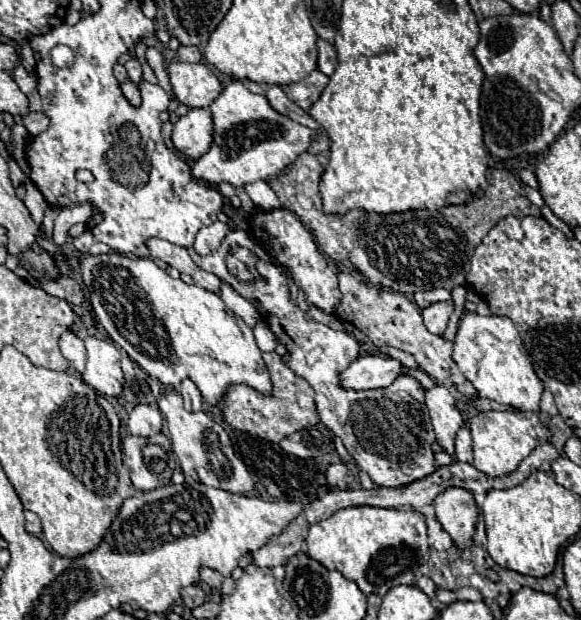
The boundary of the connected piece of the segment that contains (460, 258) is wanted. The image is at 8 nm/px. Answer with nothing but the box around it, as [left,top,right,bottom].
[268,152,540,294]

